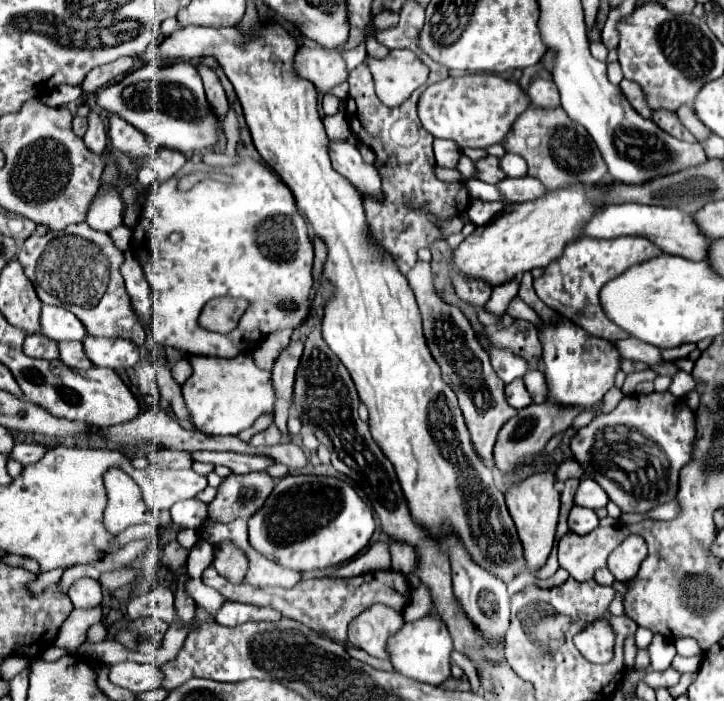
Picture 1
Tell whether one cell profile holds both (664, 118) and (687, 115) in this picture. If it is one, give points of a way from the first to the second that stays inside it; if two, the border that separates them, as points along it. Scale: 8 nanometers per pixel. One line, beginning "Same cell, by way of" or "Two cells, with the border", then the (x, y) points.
Two cells, with the border (676, 111), (679, 120), (696, 136), (696, 141)

